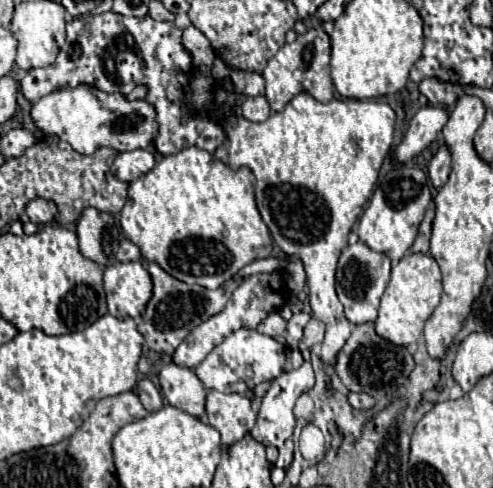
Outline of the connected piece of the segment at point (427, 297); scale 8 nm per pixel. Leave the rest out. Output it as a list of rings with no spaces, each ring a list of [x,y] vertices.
[[[406,254],[394,268],[390,284],[382,296],[378,318],[374,322],[376,334],[394,342],[396,346],[410,346],[414,344],[422,330],[426,318],[434,312],[434,308],[440,302],[442,294],[442,274],[438,264],[430,254]]]

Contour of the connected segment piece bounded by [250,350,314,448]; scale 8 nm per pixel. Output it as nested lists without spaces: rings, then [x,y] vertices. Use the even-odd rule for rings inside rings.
[[[305,350],[302,352],[304,364],[294,370],[294,372],[288,372],[288,374],[282,374],[280,378],[276,378],[270,386],[270,390],[266,392],[266,396],[262,398],[262,406],[258,410],[258,420],[256,420],[256,426],[254,430],[250,432],[258,442],[266,444],[266,446],[282,446],[290,436],[292,436],[292,430],[294,430],[294,424],[296,424],[296,418],[292,414],[292,408],[294,408],[294,402],[300,394],[308,392],[312,386],[314,386],[314,372],[312,372],[312,366],[310,366],[310,351]]]

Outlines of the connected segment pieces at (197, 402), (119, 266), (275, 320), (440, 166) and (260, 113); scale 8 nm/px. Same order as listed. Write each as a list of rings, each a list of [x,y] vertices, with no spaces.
[[[168,362],[160,370],[158,380],[160,380],[162,394],[166,396],[166,400],[172,406],[176,406],[196,418],[204,416],[206,390],[204,390],[200,378],[194,374],[194,370]]]
[[[140,260],[114,262],[104,268],[108,312],[116,318],[138,318],[152,296],[152,280]]]
[[[270,314],[270,318],[262,320],[256,328],[260,334],[266,334],[266,336],[272,336],[272,338],[278,338],[286,332],[286,320],[280,316],[280,314]]]
[[[442,146],[428,164],[428,178],[432,186],[438,190],[446,184],[448,176],[450,176],[450,152],[446,146]]]
[[[264,96],[246,98],[246,102],[242,104],[242,114],[250,122],[264,122],[270,116],[270,108],[268,108],[266,98]]]

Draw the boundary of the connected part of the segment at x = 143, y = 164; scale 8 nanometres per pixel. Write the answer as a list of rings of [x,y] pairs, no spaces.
[[[150,150],[120,152],[112,164],[112,174],[124,182],[134,182],[154,168],[156,160]]]

